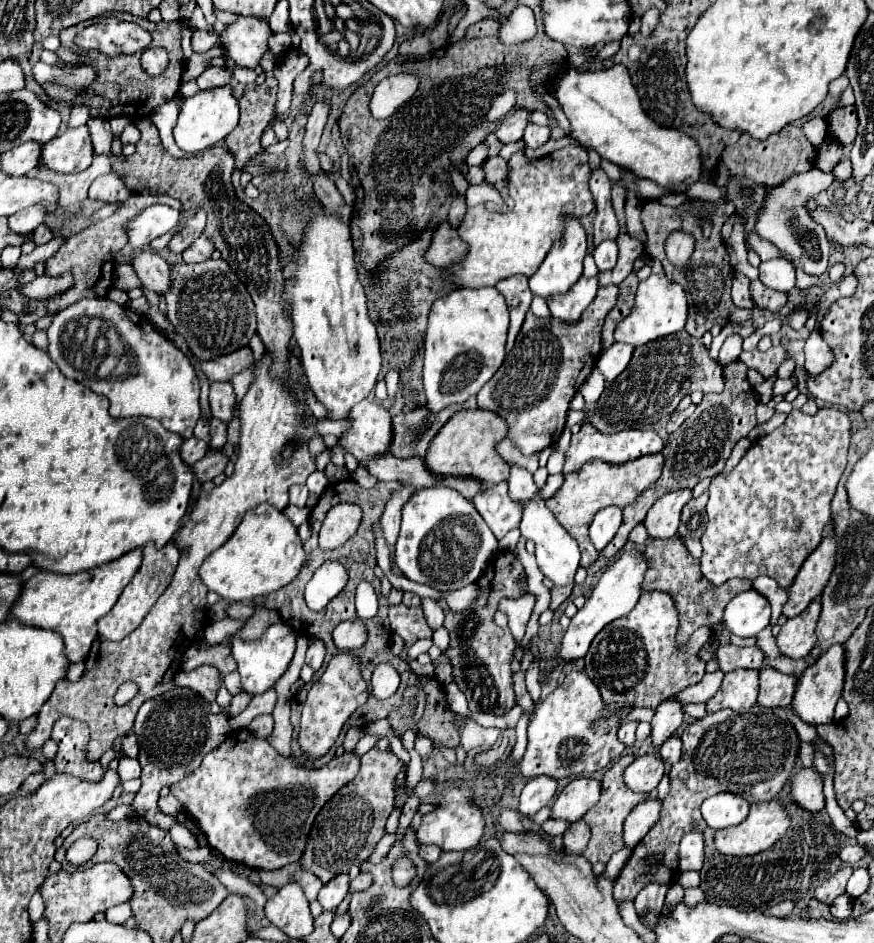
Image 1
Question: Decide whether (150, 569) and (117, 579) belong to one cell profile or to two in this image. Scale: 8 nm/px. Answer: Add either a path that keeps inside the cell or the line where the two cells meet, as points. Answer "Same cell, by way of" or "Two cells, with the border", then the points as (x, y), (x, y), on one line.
Two cells, with the border (97, 636), (97, 622), (112, 610), (122, 591), (124, 591), (124, 587), (130, 583), (136, 571), (138, 571), (142, 560), (141, 549)

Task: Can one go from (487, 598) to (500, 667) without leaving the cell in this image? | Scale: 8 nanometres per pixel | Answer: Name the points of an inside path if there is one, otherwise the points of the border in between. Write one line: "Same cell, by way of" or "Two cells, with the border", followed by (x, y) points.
Same cell, by way of (497, 665)

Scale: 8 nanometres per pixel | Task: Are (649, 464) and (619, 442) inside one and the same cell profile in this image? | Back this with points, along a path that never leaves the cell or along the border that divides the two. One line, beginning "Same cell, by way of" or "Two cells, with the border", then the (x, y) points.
Two cells, with the border (565, 474), (577, 471), (577, 468), (580, 468), (584, 463), (592, 459), (603, 459), (608, 463), (621, 465), (645, 455), (662, 452)

